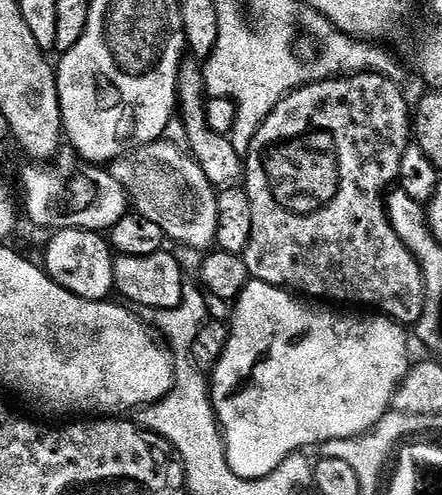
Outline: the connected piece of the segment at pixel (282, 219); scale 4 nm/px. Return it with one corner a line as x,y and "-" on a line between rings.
353,73
342,77
316,79
311,83
305,83
281,99
278,107
274,107
274,111
264,121
264,126
267,128
266,134
268,133
269,137
257,136
254,145
255,148
258,147
264,152
264,177
268,180
268,189
272,192
273,203
276,204
276,214
273,217
268,215
261,221
259,218
259,228
261,225
267,230
265,233
253,232
250,243
243,251
242,256
251,280
261,281
279,289
295,291
305,298
321,297
324,301
337,301
340,305
361,305
364,308
361,310
375,311
377,314
392,318
393,321
405,327
415,326
416,322
419,321
424,314
424,302
426,300
424,276
414,259
414,255
405,247
402,239
398,239
394,227
388,221
385,201
386,190
400,176
402,155
410,144
410,101
408,105
402,90
404,89
399,84
383,77
382,74

